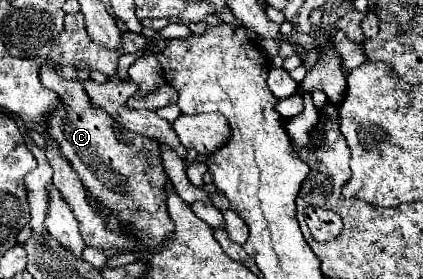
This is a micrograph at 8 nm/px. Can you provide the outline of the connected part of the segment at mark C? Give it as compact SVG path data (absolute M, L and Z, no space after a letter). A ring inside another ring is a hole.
M41 65L41 85L61 95L61 107L49 115L49 135L57 139L61 155L73 163L85 187L99 203L105 203L121 223L133 223L133 227L141 231L141 243L169 239L169 231L173 231L173 223L169 223L169 213L165 211L169 179L163 169L159 145L133 131L123 131L123 139L129 139L129 143L119 143L113 133L111 117L101 109L93 109L81 83L63 79L49 65Z

